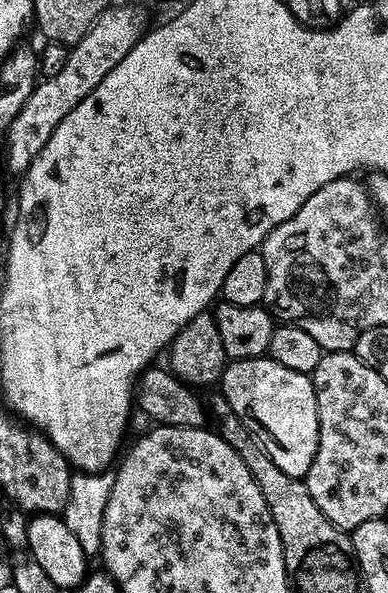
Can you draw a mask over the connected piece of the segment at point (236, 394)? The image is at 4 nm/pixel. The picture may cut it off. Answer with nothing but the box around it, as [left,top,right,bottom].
[219,356,318,476]

